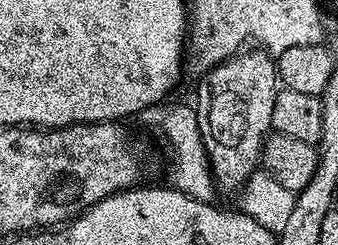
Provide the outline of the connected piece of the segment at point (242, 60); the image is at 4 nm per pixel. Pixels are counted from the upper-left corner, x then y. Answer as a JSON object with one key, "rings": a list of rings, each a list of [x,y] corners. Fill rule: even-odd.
{"rings":[[[242,51],[226,59],[218,67],[214,67],[212,71],[206,72],[200,78],[203,80],[199,83],[199,96],[193,100],[197,125],[200,126],[201,141],[207,151],[214,184],[220,192],[233,190],[236,192],[260,166],[263,140],[272,130],[273,101],[281,90],[276,60],[264,51],[249,52]]]}

